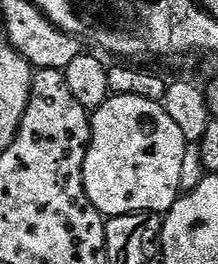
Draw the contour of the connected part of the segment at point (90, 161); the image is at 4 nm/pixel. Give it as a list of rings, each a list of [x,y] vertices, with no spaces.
[[[116,94],[91,114],[91,142],[87,145],[83,165],[85,192],[99,213],[107,218],[144,212],[166,215],[171,205],[179,199],[181,164],[185,164],[185,152],[188,149],[189,143],[162,102],[145,100],[141,96]]]

